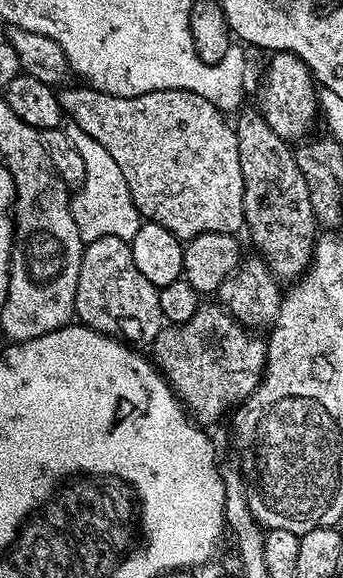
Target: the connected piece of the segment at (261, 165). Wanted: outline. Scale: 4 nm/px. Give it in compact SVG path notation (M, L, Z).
M244 107L234 117L233 127L237 134L237 154L241 158L243 223L248 229L251 227L254 251L262 256L263 261L271 268L272 274L279 277L280 281L294 282L310 268L311 255L315 253L317 221L313 214L313 206L309 202L309 186L305 186L305 178L301 178L301 170L297 170L292 145L270 129L258 107Z

